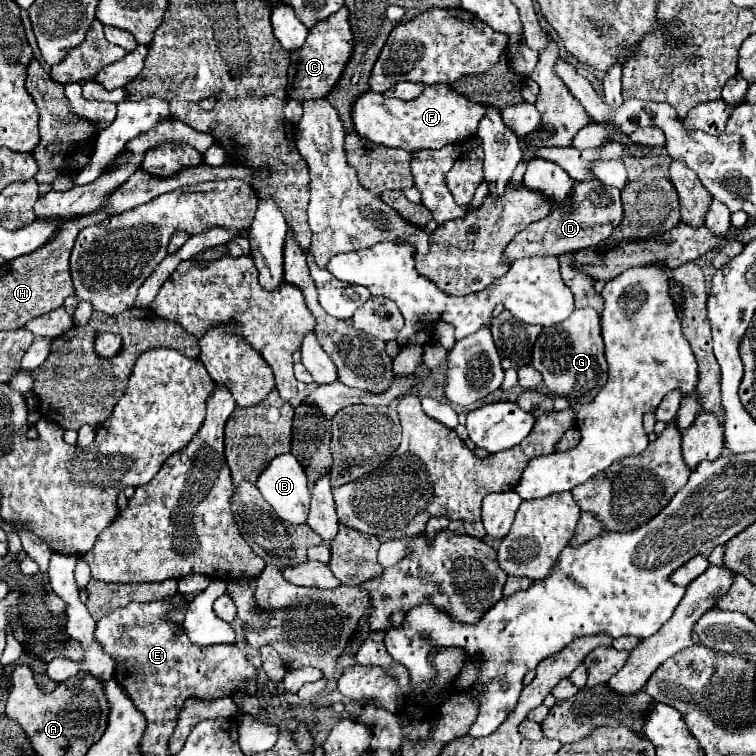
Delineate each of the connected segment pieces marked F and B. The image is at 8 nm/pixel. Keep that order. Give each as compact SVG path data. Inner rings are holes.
M445 83L429 85L417 99L401 101L391 99L381 93L369 91L359 95L351 107L351 119L355 131L375 143L385 147L401 147L409 153L421 149L441 149L447 143L463 143L475 137L479 119L485 115L485 107L465 99Z
M291 453L277 455L269 461L257 479L257 489L283 521L305 523L311 493L307 489L307 477Z

